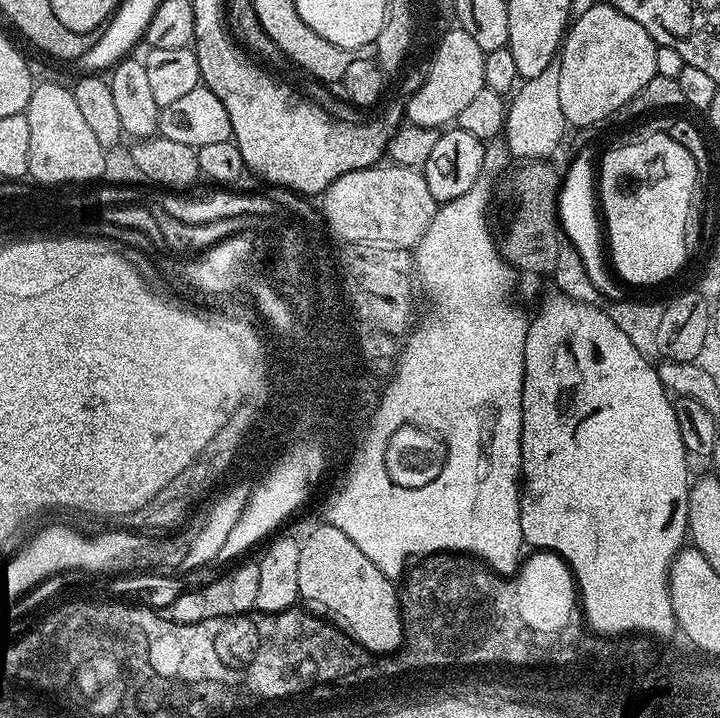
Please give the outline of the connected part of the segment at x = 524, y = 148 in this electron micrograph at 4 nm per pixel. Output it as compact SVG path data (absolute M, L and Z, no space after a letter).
M552 61L537 78L523 81L509 101L507 124L504 141L509 155L528 162L540 162L550 157L560 146L568 123L559 105L559 75L561 68L557 61Z

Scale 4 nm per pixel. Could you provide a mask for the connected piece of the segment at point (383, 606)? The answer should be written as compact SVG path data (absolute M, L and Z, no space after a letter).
M320 522L320 525L308 537L303 537L300 553L298 554L298 590L300 591L300 600L311 611L335 624L353 644L361 644L368 652L377 654L391 654L401 651L404 643L404 623L400 617L400 597L397 585L393 581L388 580L386 574L382 574L382 570L378 570L378 566L374 566L374 562L370 562L370 558L366 558L366 554L362 554L362 550L358 550L358 546L354 546L354 542L350 542L350 538L346 538L346 534L342 534L342 530L338 530L333 524Z

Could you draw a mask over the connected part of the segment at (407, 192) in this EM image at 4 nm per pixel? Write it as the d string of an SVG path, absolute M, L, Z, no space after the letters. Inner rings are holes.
M373 166L342 174L322 193L324 220L336 238L379 239L415 243L426 234L438 202L426 186L423 171L395 166Z

